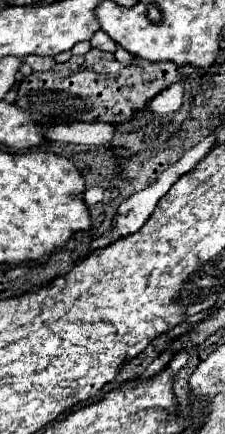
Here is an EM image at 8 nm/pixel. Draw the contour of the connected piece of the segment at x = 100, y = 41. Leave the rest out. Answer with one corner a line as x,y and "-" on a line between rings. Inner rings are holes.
98,31
90,43
92,43
92,47
102,49
102,51
108,51
108,53
114,53
116,51
116,43
104,31

